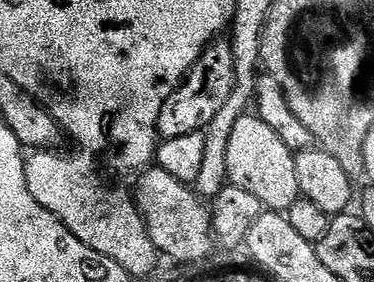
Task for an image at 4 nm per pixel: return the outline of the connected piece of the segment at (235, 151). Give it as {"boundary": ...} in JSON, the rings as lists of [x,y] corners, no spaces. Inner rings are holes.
{"boundary":[[[246,115],[235,123],[231,139],[227,139],[228,184],[243,187],[259,199],[269,211],[287,211],[301,197],[299,179],[295,175],[295,153],[256,115]]]}

